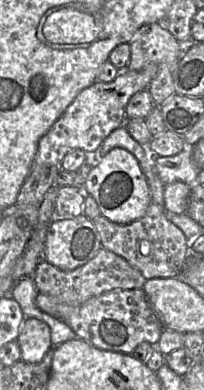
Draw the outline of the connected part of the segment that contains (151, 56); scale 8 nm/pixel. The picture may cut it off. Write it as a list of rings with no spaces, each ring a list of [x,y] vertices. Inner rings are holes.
[[[158,23],[143,26],[129,43],[131,52],[127,65],[128,70],[140,71],[150,64],[156,64],[158,72],[156,77],[148,86],[154,106],[160,107],[170,96],[176,94],[174,88],[174,77],[179,62],[183,57],[184,46],[168,30],[162,28]]]

